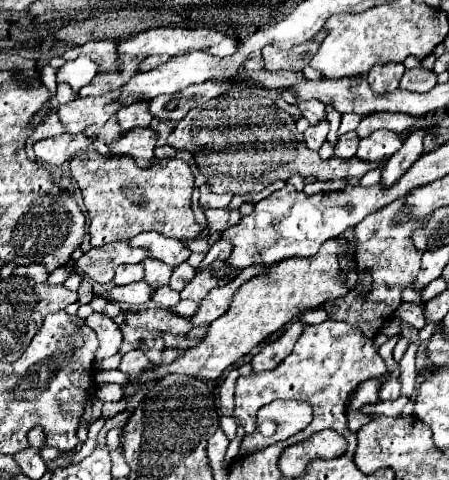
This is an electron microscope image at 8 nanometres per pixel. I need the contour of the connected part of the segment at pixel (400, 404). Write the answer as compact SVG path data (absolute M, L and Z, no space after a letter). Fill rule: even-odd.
M401 395L395 401L377 401L377 403L367 403L363 405L359 411L365 415L401 415L405 403L409 401L409 397Z

